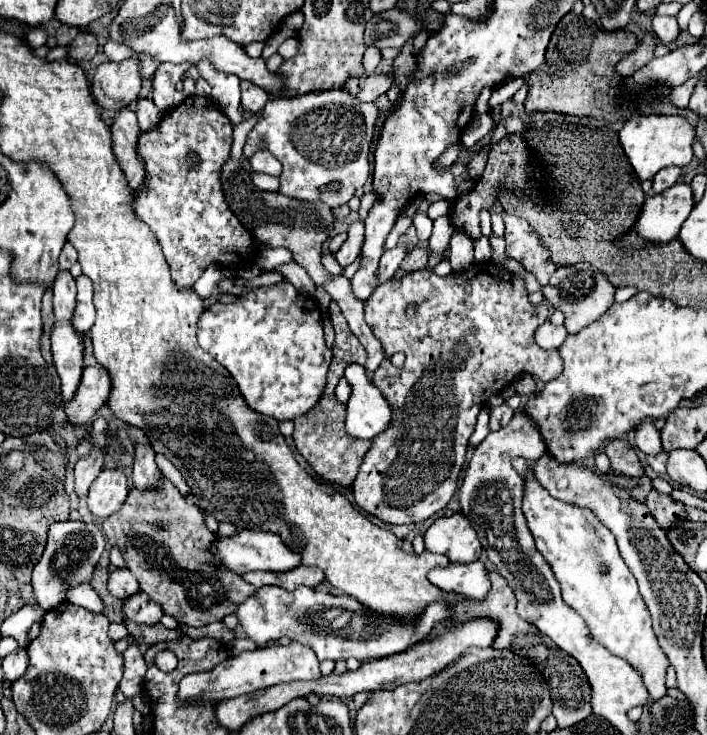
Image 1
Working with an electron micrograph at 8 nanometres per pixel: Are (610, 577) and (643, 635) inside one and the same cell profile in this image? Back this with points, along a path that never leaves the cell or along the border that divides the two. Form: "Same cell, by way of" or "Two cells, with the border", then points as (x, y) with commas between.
Same cell, by way of (625, 607)

